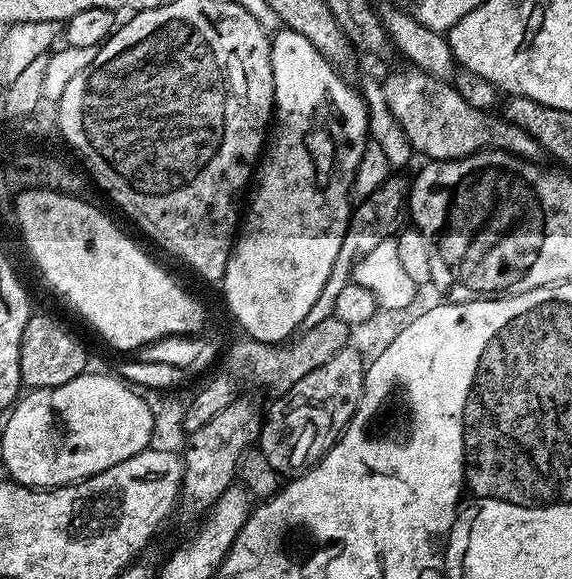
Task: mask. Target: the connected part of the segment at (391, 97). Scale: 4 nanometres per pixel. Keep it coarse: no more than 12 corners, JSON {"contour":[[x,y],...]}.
{"contour":[[396,70],[382,85],[415,154],[537,158],[528,131],[450,81]]}

